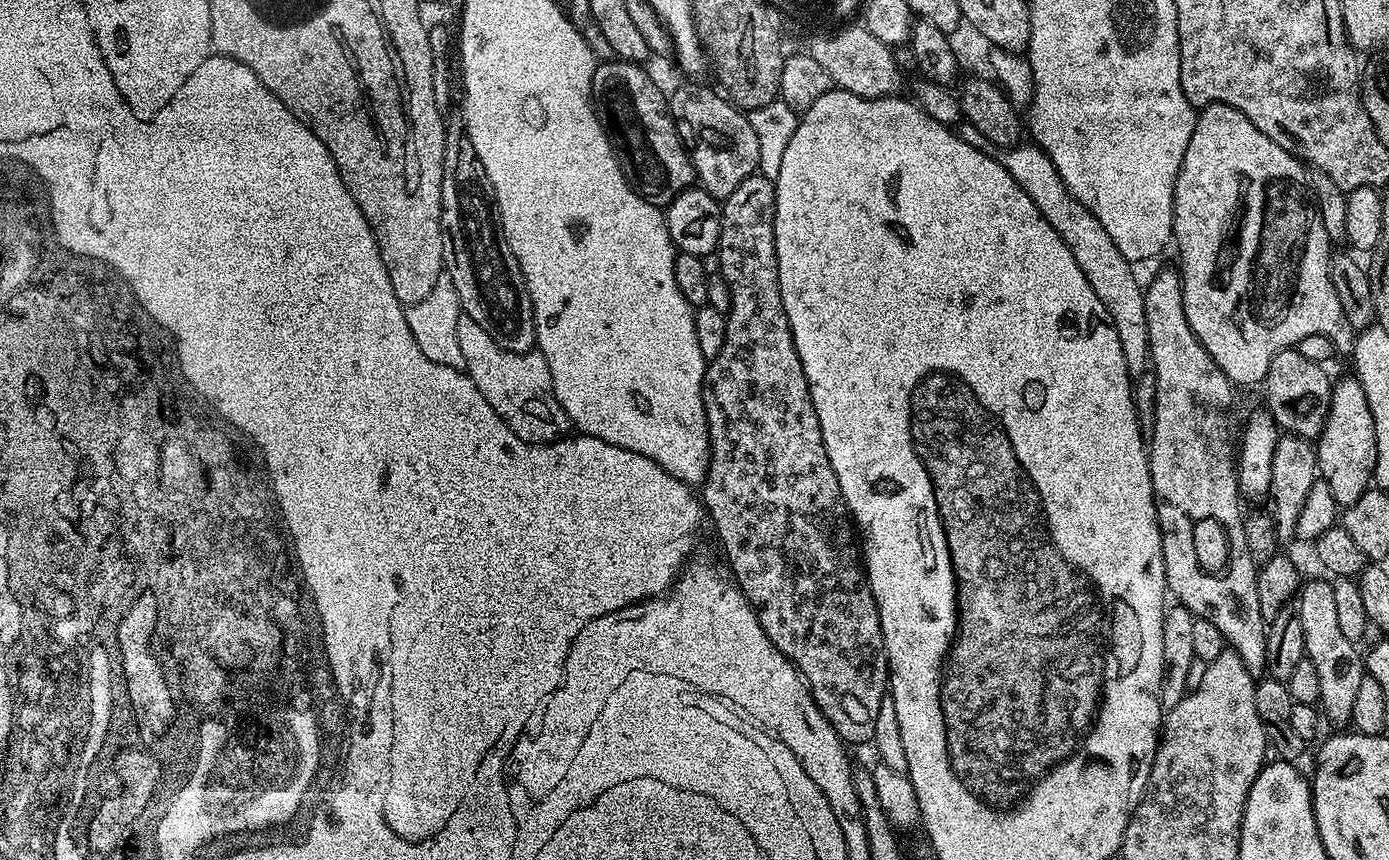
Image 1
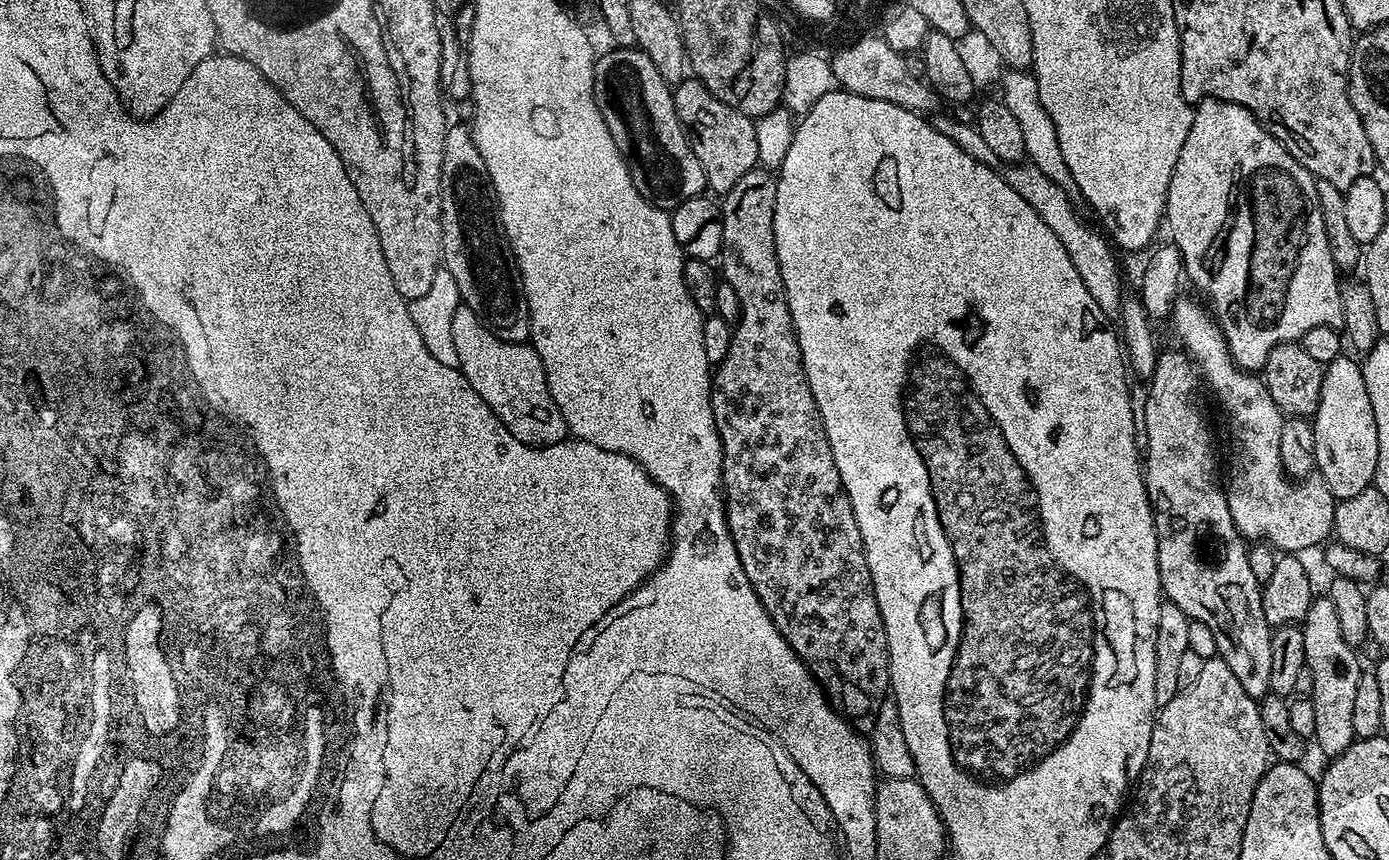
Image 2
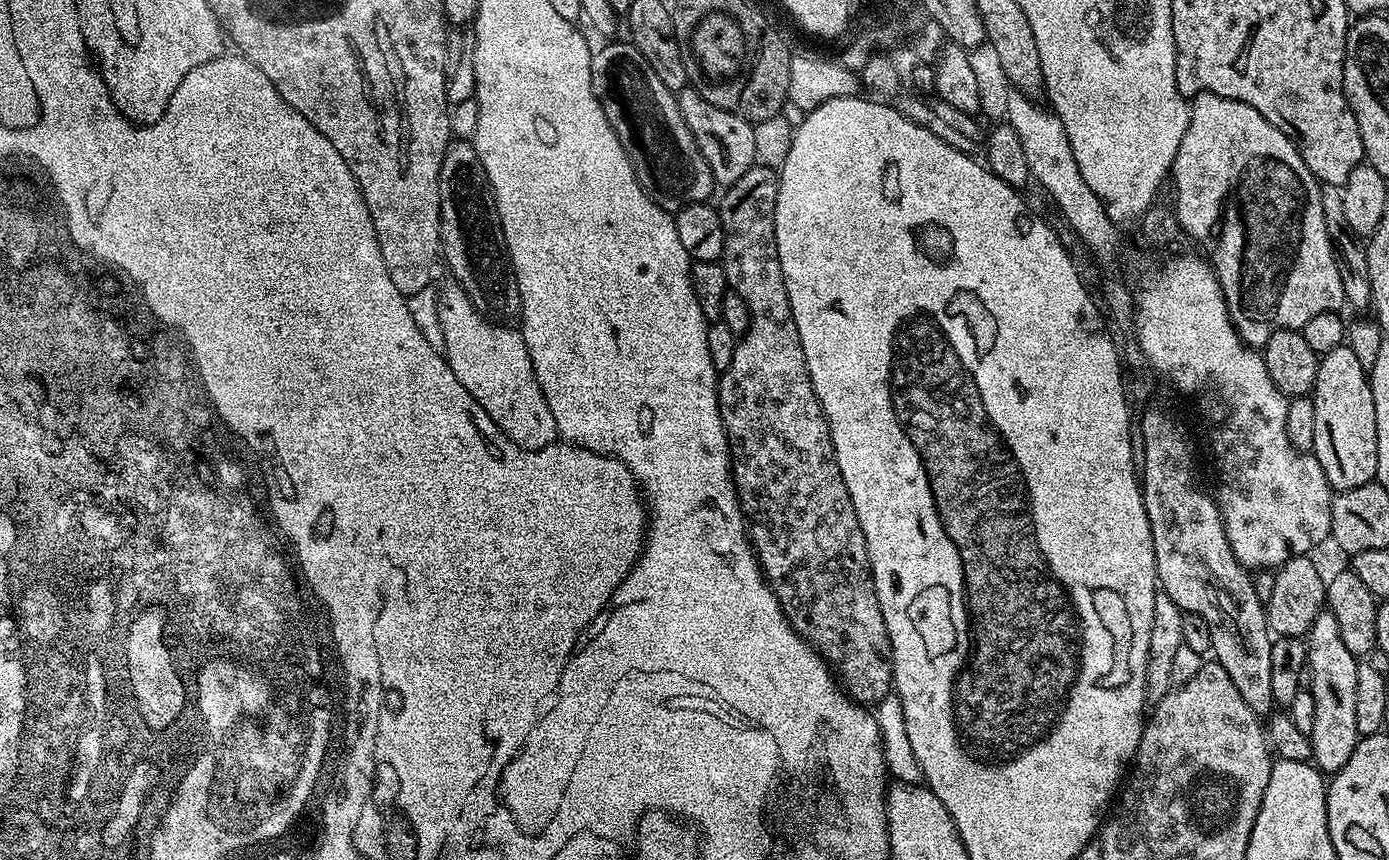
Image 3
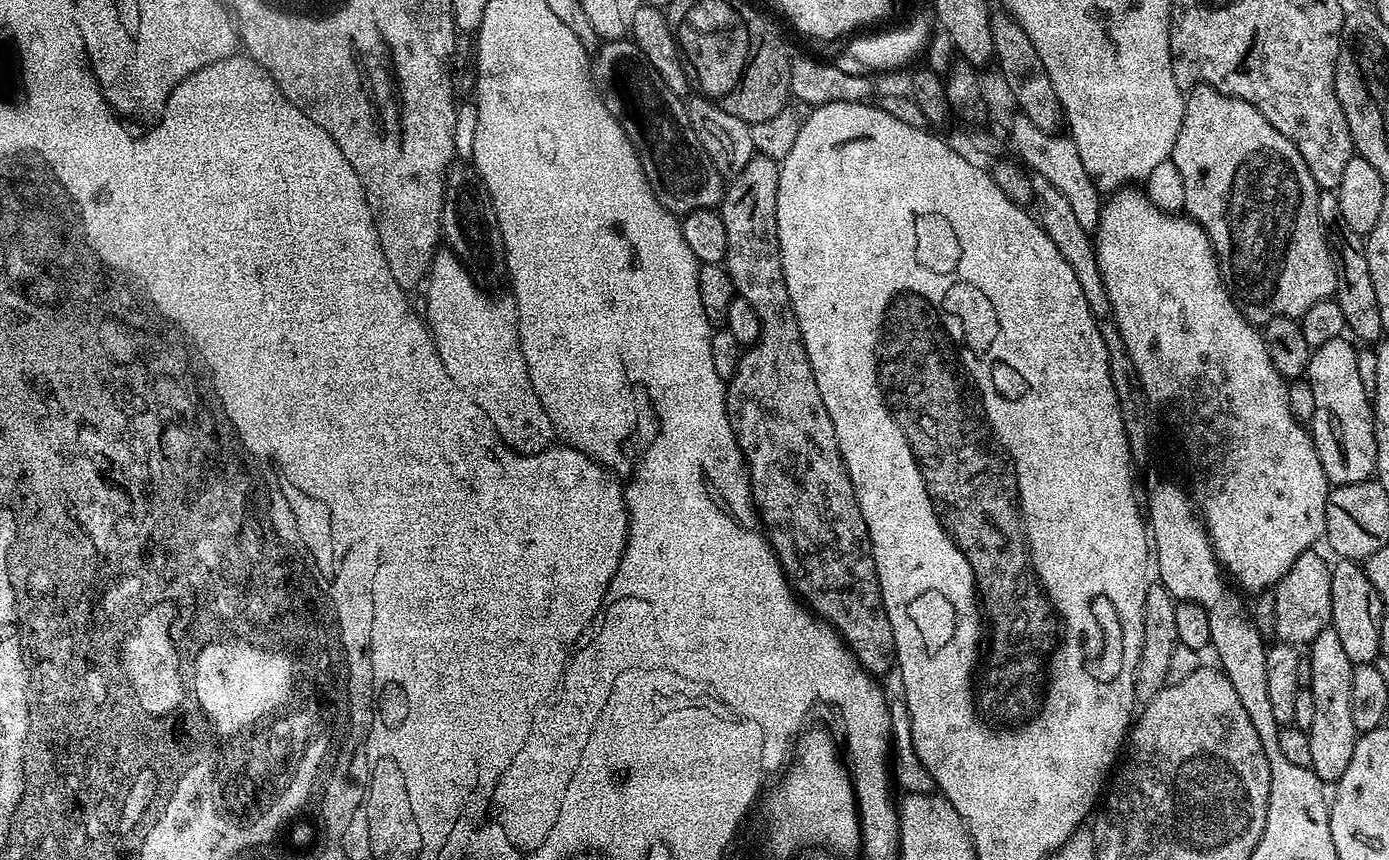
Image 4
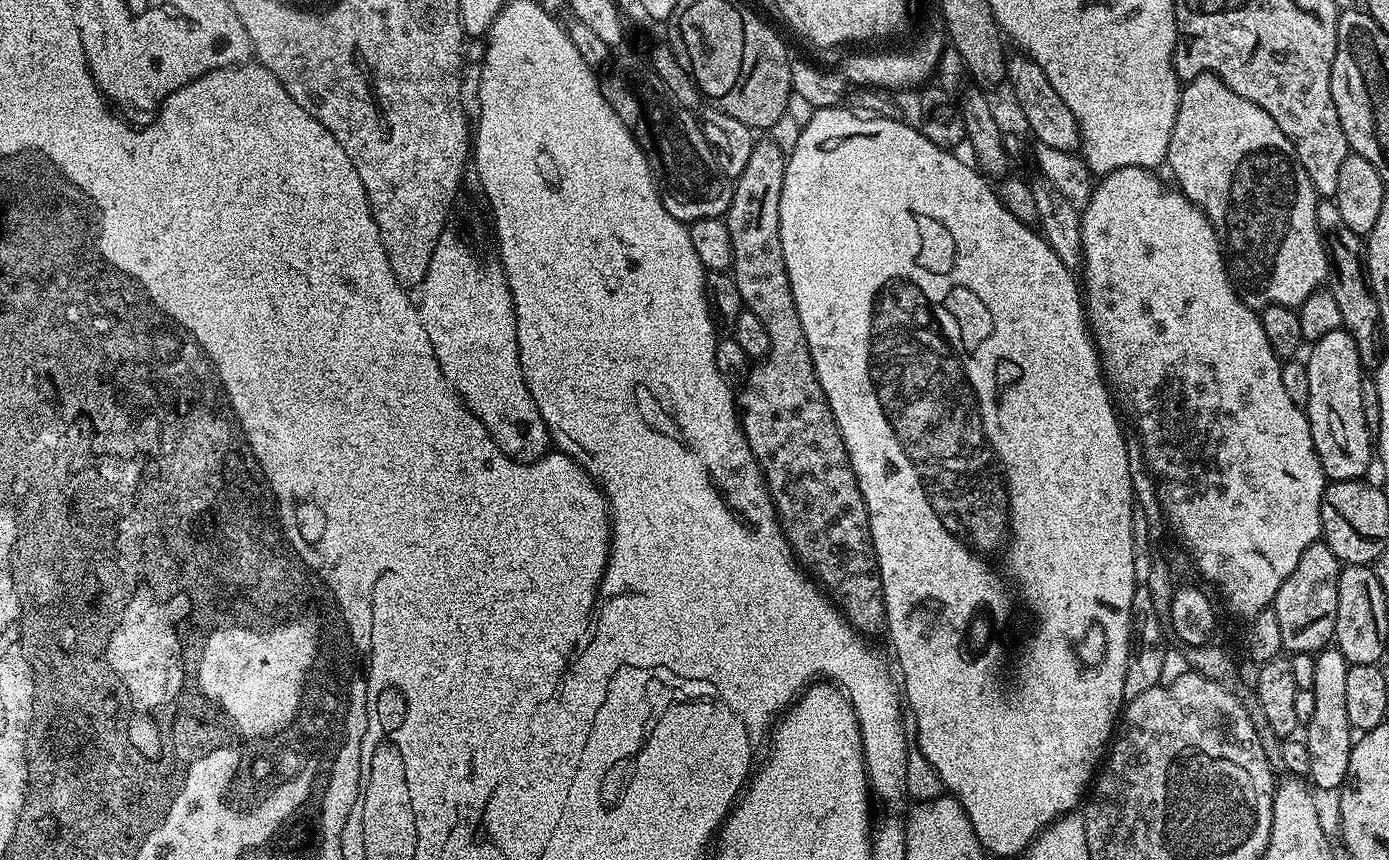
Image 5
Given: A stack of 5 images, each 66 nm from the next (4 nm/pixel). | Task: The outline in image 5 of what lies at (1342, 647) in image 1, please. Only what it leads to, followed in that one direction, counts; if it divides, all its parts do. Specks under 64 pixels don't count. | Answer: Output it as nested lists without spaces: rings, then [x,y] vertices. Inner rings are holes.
[[[1325,646],[1315,653],[1314,662],[1314,686],[1311,688],[1314,694],[1314,718],[1306,725],[1302,732],[1302,739],[1310,750],[1310,770],[1308,776],[1311,783],[1317,789],[1324,792],[1335,793],[1348,779],[1348,767],[1350,766],[1350,754],[1354,743],[1354,729],[1350,726],[1350,718],[1346,718],[1346,670],[1348,659],[1342,655],[1335,646]]]

